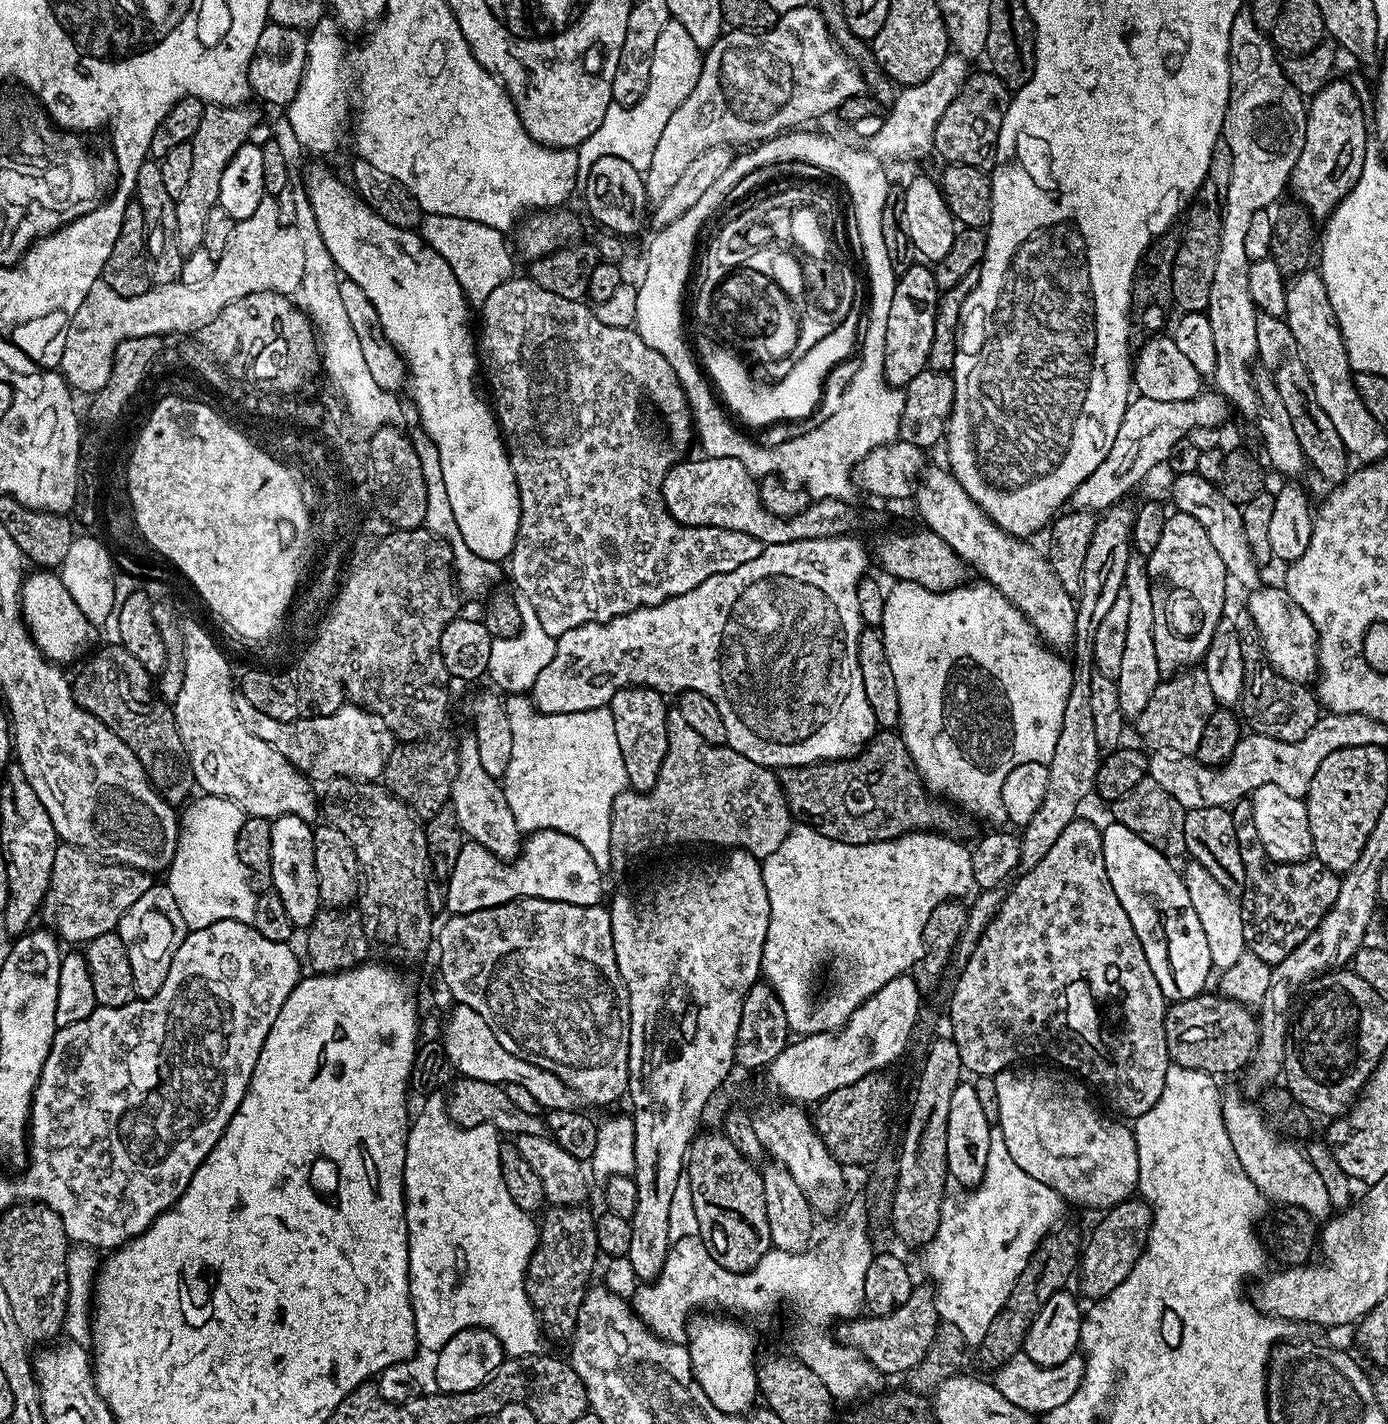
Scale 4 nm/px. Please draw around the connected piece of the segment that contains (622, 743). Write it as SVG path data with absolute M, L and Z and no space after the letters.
M623 688L611 702L614 734L618 734L618 750L626 762L628 788L633 792L649 792L654 786L664 751L668 748L668 710L665 693L652 688Z

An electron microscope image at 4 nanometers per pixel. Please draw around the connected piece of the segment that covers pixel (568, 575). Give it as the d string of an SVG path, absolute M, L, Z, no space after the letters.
M519 274L513 275L511 279L495 287L484 304L479 305L478 312L481 320L480 328L478 324L478 364L482 369L483 379L485 376L489 386L492 387L490 400L494 405L496 422L500 425L500 435L508 450L510 466L520 495L518 534L510 557L512 580L516 583L515 591L529 599L534 606L541 633L558 637L566 634L566 630L574 630L583 624L590 622L605 624L615 616L661 604L664 600L674 598L678 594L686 594L686 590L694 590L694 586L706 582L706 578L730 570L738 570L738 566L746 566L746 562L754 562L754 558L762 554L764 543L750 534L710 526L691 528L677 522L666 510L664 500L660 497L660 487L664 475L674 463L674 457L670 449L663 448L658 441L651 440L644 433L644 428L640 425L640 399L643 396L652 399L653 406L664 415L664 420L668 423L668 432L672 435L673 442L680 448L686 447L691 440L693 443L694 417L690 411L688 398L684 394L684 388L680 385L680 379L674 374L670 362L666 362L666 358L658 354L658 350L646 346L646 342L642 342L642 338L636 331L632 328L605 326L602 322L598 322L595 311L584 300L562 298L538 286L538 282L534 282L527 275L519 276Z

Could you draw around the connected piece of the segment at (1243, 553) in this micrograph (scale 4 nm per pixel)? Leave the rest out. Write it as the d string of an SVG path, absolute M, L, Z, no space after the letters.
M1196 472L1176 476L1173 481L1172 500L1176 503L1175 511L1190 514L1190 518L1195 518L1201 524L1214 550L1218 550L1218 554L1222 557L1222 566L1226 566L1229 577L1235 583L1237 580L1246 588L1245 590L1256 588L1261 583L1261 569L1250 554L1250 542L1246 542L1246 530L1242 530L1241 505L1230 502L1230 498L1226 498L1226 494L1222 494L1215 483L1198 476Z

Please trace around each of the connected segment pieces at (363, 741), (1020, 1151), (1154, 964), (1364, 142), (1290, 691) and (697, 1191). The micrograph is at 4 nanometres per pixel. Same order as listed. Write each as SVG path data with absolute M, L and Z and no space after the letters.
M241 699L238 707L248 729L262 742L270 742L302 775L313 782L327 782L335 776L351 776L356 780L376 782L383 777L384 767L398 741L378 714L345 702L337 712L325 716L301 715L299 720L278 722L262 710L254 710L250 702Z
M1016 1066L1004 1068L994 1077L996 1089L998 1090L998 1110L1000 1118L998 1126L1002 1130L1002 1147L1010 1154L1010 1158L1014 1158L1014 1162L1018 1162L1018 1166L1022 1166L1022 1170L1026 1170L1026 1174L1030 1174L1030 1178L1034 1178L1038 1182L1042 1182L1046 1186L1052 1187L1057 1194L1061 1196L1067 1203L1081 1204L1084 1208L1100 1208L1099 1210L1107 1210L1114 1204L1120 1204L1123 1200L1129 1199L1137 1191L1138 1188L1138 1146L1136 1145L1135 1131L1123 1119L1103 1116L1090 1101L1084 1097L1084 1092L1072 1080L1067 1080L1059 1071L1047 1072L1044 1068L1024 1068L1028 1066Z
M1108 822L1102 831L1104 869L1110 878L1110 886L1114 886L1114 894L1118 894L1122 910L1126 910L1130 926L1134 926L1134 934L1138 934L1138 942L1142 942L1146 962L1150 962L1158 986L1162 986L1165 1001L1175 1002L1201 995L1205 991L1208 972L1213 971L1210 945L1206 943L1206 930L1202 930L1194 906L1190 906L1190 894L1183 875L1172 869L1167 860L1169 857L1157 845L1143 840L1134 834L1134 830Z
M1329 79L1317 93L1310 97L1307 105L1308 121L1306 122L1306 138L1302 146L1302 154L1292 171L1290 192L1313 218L1327 218L1346 198L1346 194L1358 182L1362 174L1364 160L1370 155L1370 124L1364 121L1364 108L1360 105L1360 96L1352 89L1348 80Z
M1249 618L1243 620L1238 624L1238 642L1242 642L1244 659L1244 693L1240 695L1238 708L1242 713L1243 723L1247 727L1249 724L1253 733L1272 739L1295 741L1304 738L1322 715L1315 691L1307 683L1296 684L1275 672L1265 660L1264 647L1255 622Z
M708 1130L708 1133L706 1133L705 1136L702 1136L702 1134L697 1135L689 1147L686 1157L686 1179L690 1186L690 1190L692 1191L694 1214L698 1218L698 1226L700 1227L698 1235L705 1241L705 1243L708 1244L708 1248L711 1250L713 1255L716 1256L718 1262L730 1271L750 1271L752 1268L756 1267L758 1261L760 1261L762 1256L766 1254L769 1248L772 1247L772 1239L770 1238L770 1222L766 1218L766 1190L762 1186L762 1178L760 1177L760 1174L761 1169L757 1167L755 1163L748 1161L742 1154L740 1154L738 1152L738 1147L734 1146L734 1144L730 1142L730 1138L725 1136L723 1131Z

